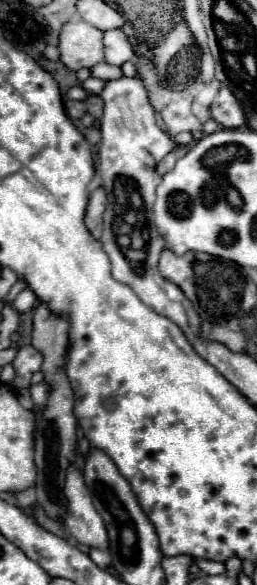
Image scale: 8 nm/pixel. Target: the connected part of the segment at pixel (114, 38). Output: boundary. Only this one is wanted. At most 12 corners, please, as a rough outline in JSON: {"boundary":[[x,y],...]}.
{"boundary":[[120,29],[104,33],[106,63],[122,65],[136,57]]}

